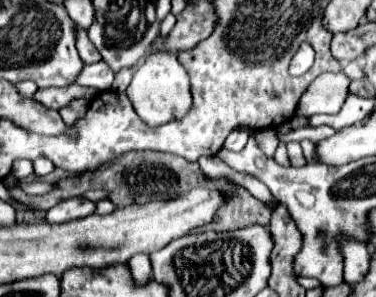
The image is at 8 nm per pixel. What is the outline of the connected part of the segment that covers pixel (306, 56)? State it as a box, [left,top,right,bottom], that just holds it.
[289,44,313,76]

